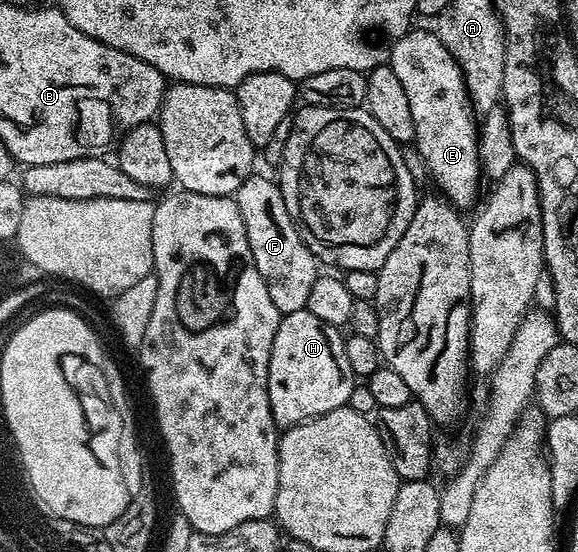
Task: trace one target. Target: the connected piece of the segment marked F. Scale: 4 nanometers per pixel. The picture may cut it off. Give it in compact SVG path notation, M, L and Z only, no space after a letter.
M252 174L244 182L240 182L233 195L236 206L240 206L240 218L244 218L244 234L248 234L248 246L252 250L252 258L256 258L254 264L260 264L258 272L264 272L268 276L270 280L268 288L272 288L272 292L296 292L296 298L308 298L308 293L312 290L312 282L316 282L320 274L320 261L302 241L297 226L292 222L288 214L288 206L284 206L284 194L277 179L270 177L269 180L266 176L258 175Z

